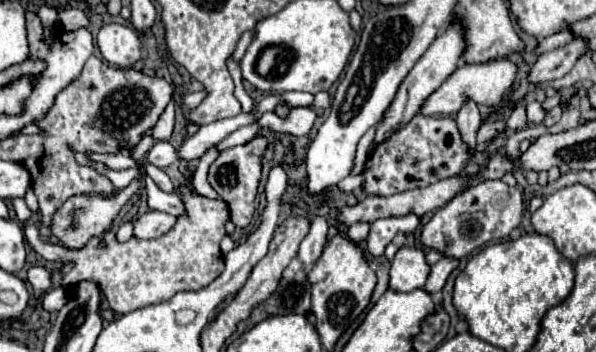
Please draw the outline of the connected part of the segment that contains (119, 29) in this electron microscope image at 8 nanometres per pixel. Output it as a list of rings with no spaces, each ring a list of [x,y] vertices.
[[[104,24],[98,32],[98,46],[102,56],[118,68],[132,68],[142,58],[138,34],[122,24]]]

